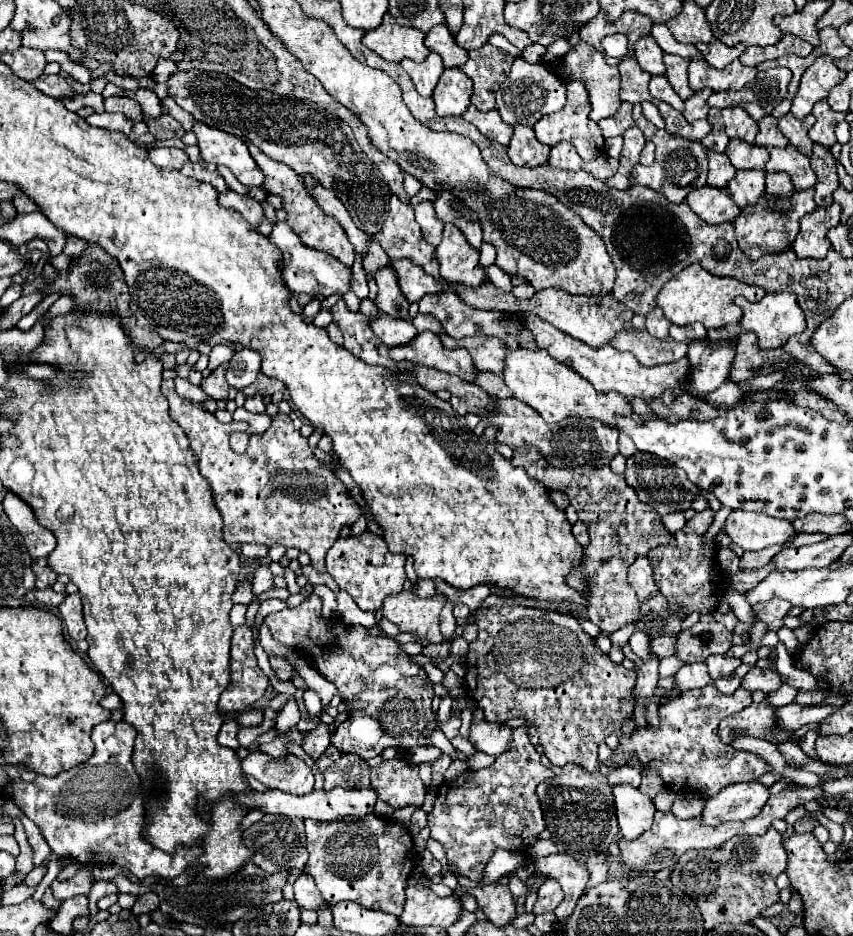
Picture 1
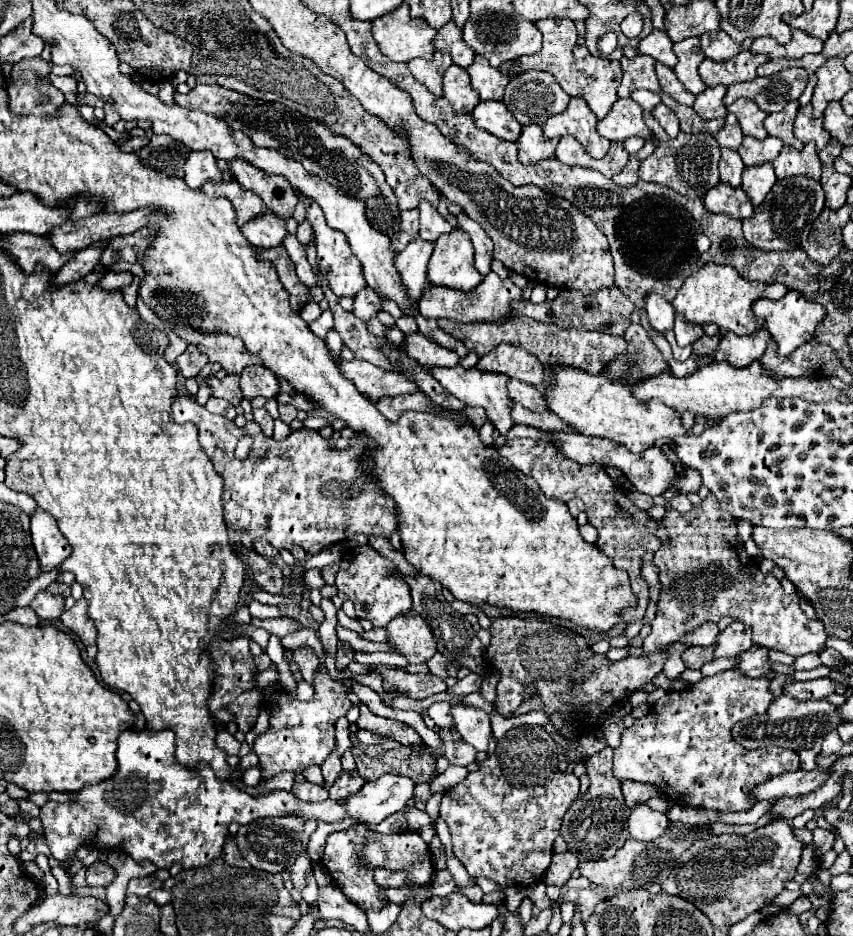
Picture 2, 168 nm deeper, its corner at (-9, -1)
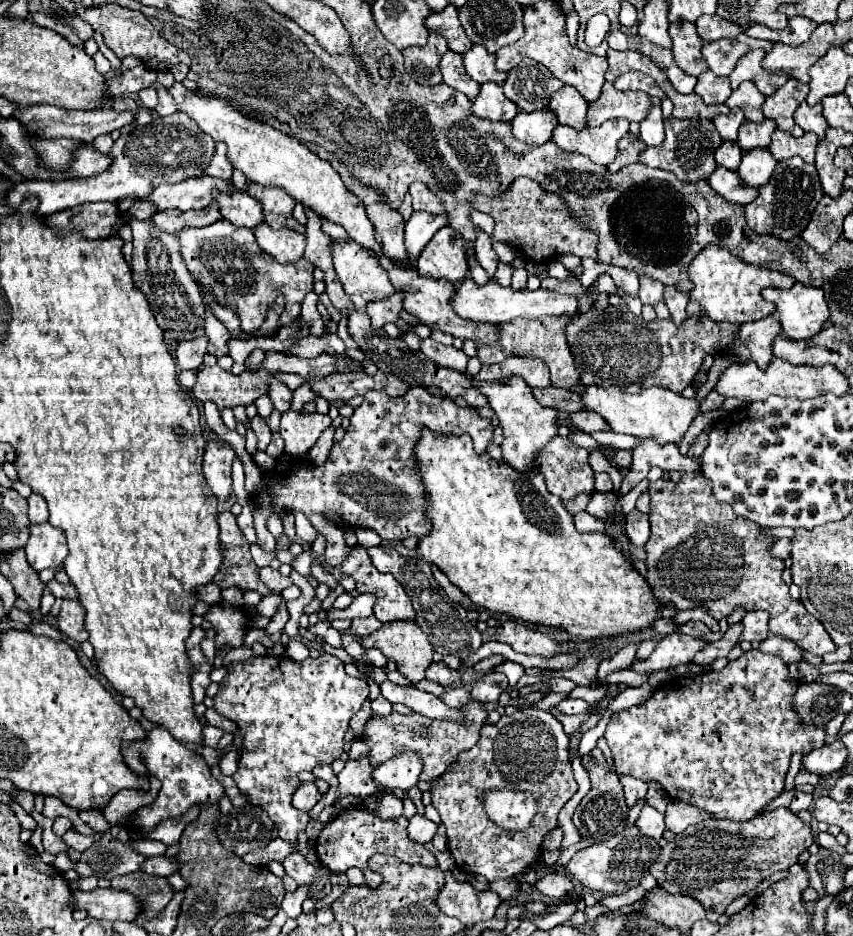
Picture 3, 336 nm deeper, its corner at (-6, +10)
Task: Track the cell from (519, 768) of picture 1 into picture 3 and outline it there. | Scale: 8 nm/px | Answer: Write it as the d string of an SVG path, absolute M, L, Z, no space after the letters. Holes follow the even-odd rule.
M523 709L513 715L501 715L501 719L493 725L485 725L481 729L479 741L457 755L453 769L449 769L441 779L431 785L433 807L441 815L441 823L447 829L447 845L451 855L457 861L457 867L465 873L483 875L487 881L495 881L499 877L511 879L519 873L525 873L533 863L539 861L543 837L557 827L557 815L563 805L577 791L577 783L573 779L571 763L569 763L569 739L563 731L563 725L549 713L541 709ZM489 789L521 789L533 793L539 801L539 813L533 819L533 825L525 829L525 833L501 833L487 817L481 805L481 797Z

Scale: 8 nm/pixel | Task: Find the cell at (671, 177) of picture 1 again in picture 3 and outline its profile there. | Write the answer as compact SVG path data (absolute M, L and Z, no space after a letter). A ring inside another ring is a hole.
M665 119L665 141L657 147L647 147L639 161L649 167L661 167L673 171L681 181L695 183L707 179L715 169L715 151L721 145L721 135L717 133L715 125L709 119Z

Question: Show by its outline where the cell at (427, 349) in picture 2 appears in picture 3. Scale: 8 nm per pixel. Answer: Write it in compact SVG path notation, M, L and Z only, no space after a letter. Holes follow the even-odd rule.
M431 337L421 341L421 351L423 351L431 361L435 361L435 363L441 365L441 367L455 369L455 371L459 371L459 373L465 373L465 369L467 369L469 357L467 357L461 349L441 345L441 343L433 341Z

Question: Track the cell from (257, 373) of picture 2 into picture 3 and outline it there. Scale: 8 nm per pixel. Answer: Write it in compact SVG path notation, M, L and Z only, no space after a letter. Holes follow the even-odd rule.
M275 377L273 381L269 381L273 385L273 389L269 389L269 399L273 401L273 407L279 413L285 413L291 409L291 399L293 399L293 391L289 387L285 387L283 383L279 383Z

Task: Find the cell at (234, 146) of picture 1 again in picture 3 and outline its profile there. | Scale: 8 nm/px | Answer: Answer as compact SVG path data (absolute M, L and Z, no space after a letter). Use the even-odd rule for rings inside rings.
M249 181L247 193L261 203L265 223L269 223L273 229L287 227L287 229L293 229L293 231L305 235L305 225L297 223L293 217L293 207L297 201L293 201L283 189L269 191L269 189L257 185L255 181Z

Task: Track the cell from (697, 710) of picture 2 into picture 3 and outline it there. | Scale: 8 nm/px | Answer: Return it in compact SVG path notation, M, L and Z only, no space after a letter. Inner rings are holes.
M757 649L729 661L721 671L671 679L643 705L619 711L611 717L605 739L615 759L615 771L617 775L655 781L671 799L695 805L711 813L715 819L749 821L783 793L791 755L807 755L825 745L825 725L805 725L793 709L795 691L797 683L791 679L781 657Z

